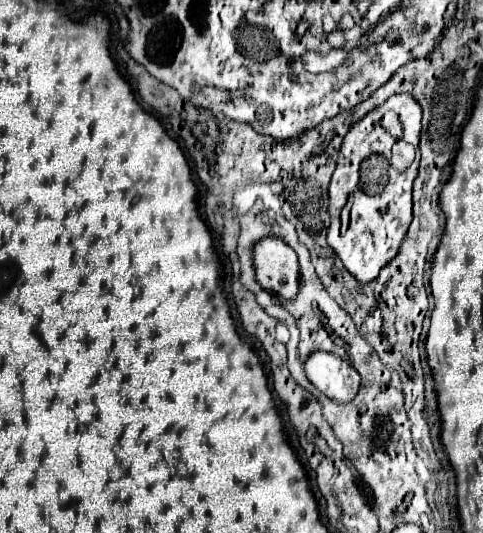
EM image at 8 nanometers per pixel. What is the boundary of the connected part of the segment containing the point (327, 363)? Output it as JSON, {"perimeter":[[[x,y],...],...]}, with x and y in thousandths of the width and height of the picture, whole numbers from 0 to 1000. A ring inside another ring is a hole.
{"perimeter":[[[656,659],[631,681],[631,700],[640,715],[669,730],[669,737],[694,756],[723,756],[739,745],[747,707],[743,700],[710,674]]]}

